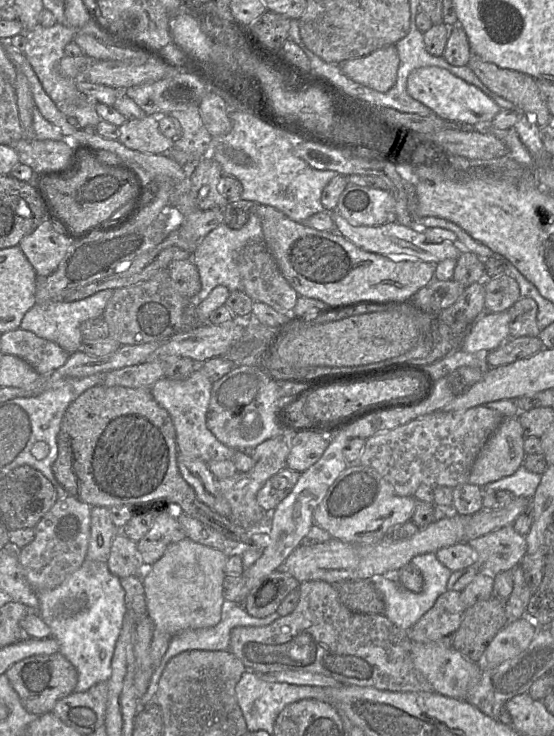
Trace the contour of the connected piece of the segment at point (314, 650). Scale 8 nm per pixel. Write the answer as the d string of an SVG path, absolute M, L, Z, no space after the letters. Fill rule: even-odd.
M321 580L305 581L298 587L299 600L295 609L267 626L237 626L230 632L231 652L247 671L265 674L282 670L298 670L322 674L344 685L373 687L392 692L430 692L431 684L414 666L408 633L384 615L351 611L340 600L336 586Z

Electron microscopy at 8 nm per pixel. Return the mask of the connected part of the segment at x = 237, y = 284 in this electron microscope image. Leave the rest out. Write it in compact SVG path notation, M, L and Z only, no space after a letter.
M249 213L247 223L239 228L232 229L223 223L207 234L196 246L192 261L196 265L201 281L201 290L197 295L197 303L206 299L211 291L218 285L223 285L228 290L242 290L242 281L238 269L238 256L242 248L249 243L264 242L261 221L253 213Z

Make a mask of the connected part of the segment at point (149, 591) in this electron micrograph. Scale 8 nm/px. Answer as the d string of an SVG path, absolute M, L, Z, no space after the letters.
M188 538L170 544L163 555L142 574L147 615L155 630L171 637L186 631L212 627L221 619L223 580L228 552Z

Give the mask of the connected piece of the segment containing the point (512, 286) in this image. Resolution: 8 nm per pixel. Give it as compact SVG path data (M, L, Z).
M507 273L490 279L484 279L485 312L508 310L521 298L517 281Z

